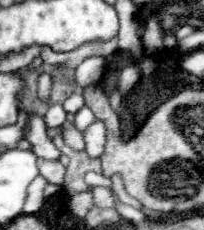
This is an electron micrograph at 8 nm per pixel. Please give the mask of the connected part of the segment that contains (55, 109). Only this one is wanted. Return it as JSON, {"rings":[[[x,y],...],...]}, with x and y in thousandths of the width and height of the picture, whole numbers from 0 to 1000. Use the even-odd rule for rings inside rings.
{"rings":[[[265,448],[235,465],[225,500],[216,500],[216,526],[225,526],[225,552],[294,552],[314,526],[324,526],[324,483],[304,474],[294,448]]]}

